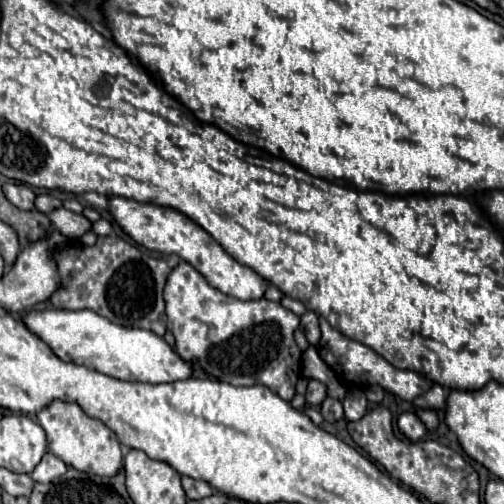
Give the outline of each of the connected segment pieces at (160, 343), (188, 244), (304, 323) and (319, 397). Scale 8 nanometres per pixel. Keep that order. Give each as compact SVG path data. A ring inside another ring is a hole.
M90 309L28 311L22 317L22 323L26 325L26 329L38 335L64 363L84 365L114 379L142 383L172 383L178 379L188 379L192 375L192 367L186 361L182 361L176 355L174 347L170 347L156 333L144 329L118 327Z
M108 197L108 211L112 213L114 221L124 229L124 233L130 235L138 245L166 255L176 253L178 257L188 261L218 291L238 297L242 301L260 299L264 295L268 283L250 267L234 261L200 225L196 225L184 213L152 203L138 203L126 197Z
M306 311L300 317L300 329L304 331L304 335L310 341L310 345L318 343L318 339L320 339L320 327L318 327L318 315L314 311Z
M310 379L304 397L306 397L306 403L310 403L314 407L320 405L324 401L324 397L326 397L326 385L320 383L320 381L316 381L316 379Z

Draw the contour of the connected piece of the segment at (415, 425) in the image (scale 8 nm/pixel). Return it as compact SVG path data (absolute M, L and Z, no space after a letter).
M402 413L398 417L398 429L404 437L408 437L410 441L418 441L426 435L426 427L424 423L414 415L414 413Z

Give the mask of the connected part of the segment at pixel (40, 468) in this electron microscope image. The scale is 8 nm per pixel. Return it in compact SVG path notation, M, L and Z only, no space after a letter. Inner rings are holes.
M46 453L42 457L42 461L34 467L34 471L30 473L30 477L36 481L36 483L50 483L54 481L56 477L64 475L66 473L66 463L62 459L58 459L56 455L52 453Z

